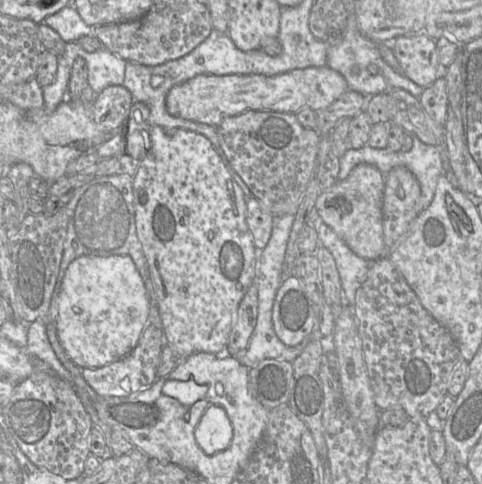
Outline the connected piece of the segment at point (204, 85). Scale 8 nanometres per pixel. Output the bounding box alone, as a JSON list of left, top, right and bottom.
[166,66,348,127]

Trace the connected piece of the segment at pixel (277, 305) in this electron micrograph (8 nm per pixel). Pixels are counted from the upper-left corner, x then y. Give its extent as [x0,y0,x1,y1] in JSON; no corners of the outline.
[272,276,323,346]

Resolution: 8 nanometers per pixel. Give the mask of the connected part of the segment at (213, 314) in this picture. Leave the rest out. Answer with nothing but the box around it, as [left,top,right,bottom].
[133,126,258,359]

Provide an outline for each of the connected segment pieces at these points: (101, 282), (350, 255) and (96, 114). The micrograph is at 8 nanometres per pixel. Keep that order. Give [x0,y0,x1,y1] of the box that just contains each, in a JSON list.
[[56,255,149,368],[308,207,375,307],[90,86,133,133]]

